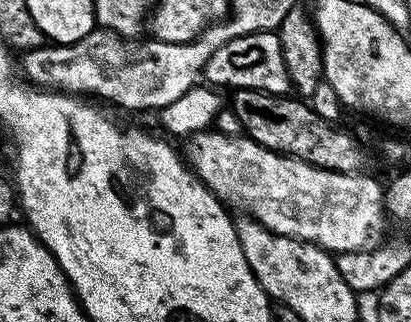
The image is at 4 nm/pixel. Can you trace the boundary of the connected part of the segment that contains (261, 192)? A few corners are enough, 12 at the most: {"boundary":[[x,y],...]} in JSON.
{"boundary":[[193,133],[184,156],[231,209],[337,254],[384,228],[383,185]]}

